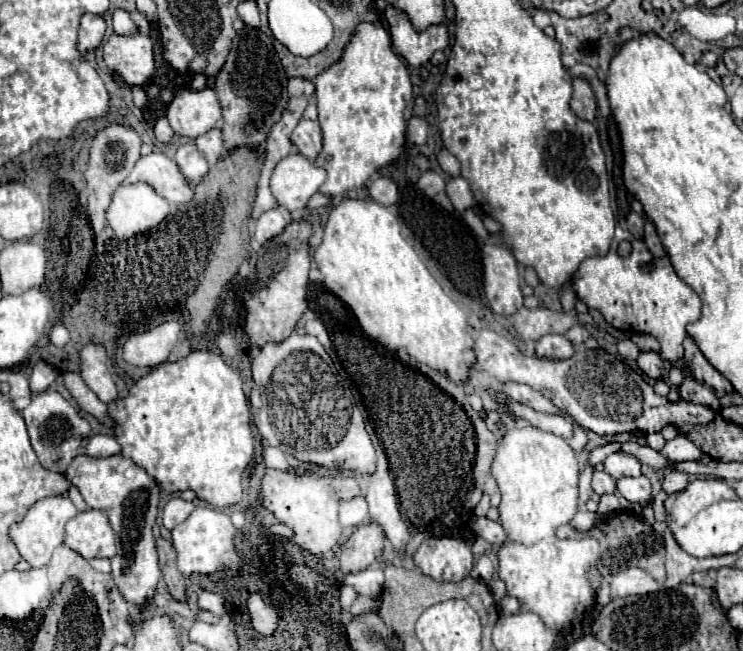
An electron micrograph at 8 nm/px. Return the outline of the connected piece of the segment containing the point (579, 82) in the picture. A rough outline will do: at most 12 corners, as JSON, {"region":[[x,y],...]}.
{"region":[[573,79],[571,109],[585,121],[595,119],[597,103],[587,79]]}

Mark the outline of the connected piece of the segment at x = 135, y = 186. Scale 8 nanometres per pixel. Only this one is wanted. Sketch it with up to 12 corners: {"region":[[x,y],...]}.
{"region":[[147,183],[115,189],[107,223],[119,239],[149,231],[169,203]]}

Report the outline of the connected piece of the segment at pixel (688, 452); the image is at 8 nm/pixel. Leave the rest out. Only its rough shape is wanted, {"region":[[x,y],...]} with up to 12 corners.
{"region":[[683,435],[659,451],[669,463],[697,461],[701,451]]}

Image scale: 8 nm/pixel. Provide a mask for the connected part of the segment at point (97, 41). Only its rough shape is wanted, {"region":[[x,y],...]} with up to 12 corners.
{"region":[[85,13],[79,27],[81,53],[97,49],[107,31],[101,15]]}

